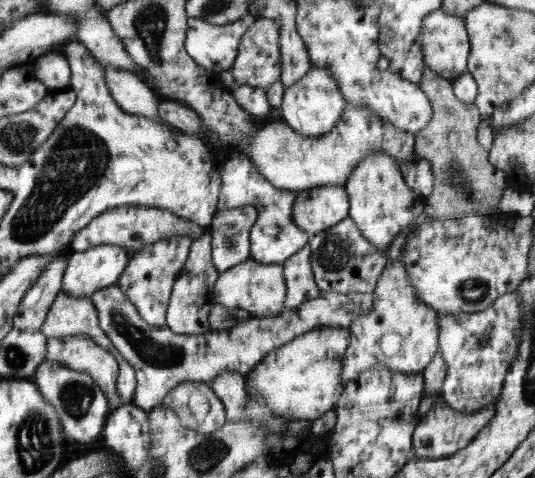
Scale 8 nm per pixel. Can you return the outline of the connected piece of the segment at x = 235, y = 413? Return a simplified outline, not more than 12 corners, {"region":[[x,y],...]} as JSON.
{"region":[[222,371],[209,383],[228,423],[239,423],[247,405],[245,378]]}

